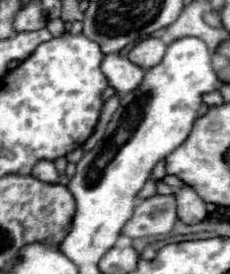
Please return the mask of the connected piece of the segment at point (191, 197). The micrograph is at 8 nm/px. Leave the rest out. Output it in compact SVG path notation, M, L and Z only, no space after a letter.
M182 186L180 190L176 190L174 196L176 196L176 204L178 204L178 218L184 224L198 224L208 216L206 204L194 192L192 186Z

